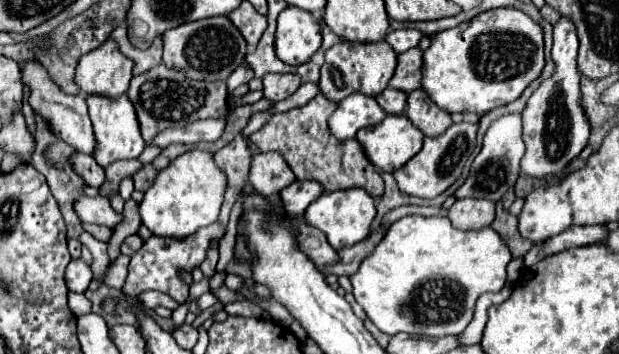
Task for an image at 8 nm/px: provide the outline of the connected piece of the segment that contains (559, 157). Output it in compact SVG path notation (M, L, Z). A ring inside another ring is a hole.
M560 17L558 25L554 27L552 47L552 59L556 65L554 73L538 85L538 89L532 93L522 111L526 153L520 165L522 173L528 177L540 179L548 175L560 175L564 167L588 145L590 121L580 97L580 71L576 67L576 55L578 55L576 27L572 25L572 21Z

